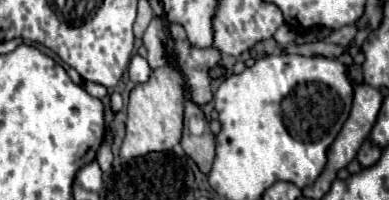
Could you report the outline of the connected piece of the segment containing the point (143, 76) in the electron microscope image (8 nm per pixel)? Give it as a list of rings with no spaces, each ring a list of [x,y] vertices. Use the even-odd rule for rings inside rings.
[[[135,54],[131,58],[131,64],[129,64],[129,78],[135,84],[141,84],[141,82],[147,82],[149,80],[149,74],[151,74],[151,68],[149,68],[147,60],[141,58],[139,54]]]

